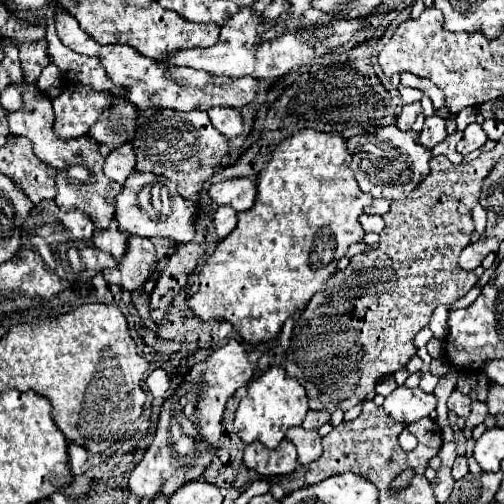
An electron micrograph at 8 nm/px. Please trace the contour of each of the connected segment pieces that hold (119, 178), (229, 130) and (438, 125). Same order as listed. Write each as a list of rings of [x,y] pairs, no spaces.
[[[128,141],[122,147],[118,147],[106,155],[104,175],[122,185],[126,181],[126,177],[134,171],[134,165],[136,165],[136,157],[132,151],[132,141]]]
[[[210,107],[208,109],[212,125],[226,137],[236,137],[242,133],[242,117],[238,109],[230,107]]]
[[[432,115],[432,117],[426,117],[426,121],[424,121],[424,129],[420,133],[420,143],[426,145],[428,149],[432,149],[438,141],[444,141],[446,135],[448,133],[444,127],[444,119],[438,115]]]

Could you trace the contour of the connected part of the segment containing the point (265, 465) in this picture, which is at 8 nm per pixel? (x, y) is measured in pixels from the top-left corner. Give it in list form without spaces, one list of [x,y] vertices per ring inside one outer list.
[[[282,439],[278,449],[266,449],[262,443],[248,443],[244,449],[244,465],[256,469],[260,475],[286,475],[296,467],[294,443]]]

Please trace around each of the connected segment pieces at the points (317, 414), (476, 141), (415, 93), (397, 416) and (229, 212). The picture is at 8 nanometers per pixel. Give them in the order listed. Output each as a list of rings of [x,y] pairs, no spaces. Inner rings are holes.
[[[310,409],[308,415],[306,415],[306,419],[302,421],[302,427],[306,427],[306,429],[320,429],[326,421],[330,421],[330,413]]]
[[[470,123],[466,129],[464,129],[464,137],[458,141],[458,153],[462,153],[462,155],[466,155],[466,153],[470,153],[470,151],[474,151],[474,149],[480,149],[480,145],[482,143],[486,143],[486,133],[482,131],[482,127],[478,125],[478,123]]]
[[[402,85],[399,86],[399,92],[403,101],[406,104],[410,104],[415,101],[420,101],[421,98],[424,96],[424,94],[420,90],[404,87]]]
[[[398,387],[384,401],[384,411],[394,421],[404,423],[404,425],[410,425],[412,421],[428,417],[430,411],[434,411],[434,409],[436,409],[434,395],[424,393],[422,389]]]
[[[218,207],[214,211],[214,227],[220,239],[224,239],[236,225],[236,211],[230,207]]]

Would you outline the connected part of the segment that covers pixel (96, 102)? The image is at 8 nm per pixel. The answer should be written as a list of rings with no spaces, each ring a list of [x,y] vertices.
[[[82,83],[64,85],[64,93],[52,99],[56,113],[54,133],[64,141],[86,135],[98,117],[116,101],[118,97],[110,91],[96,91]]]

